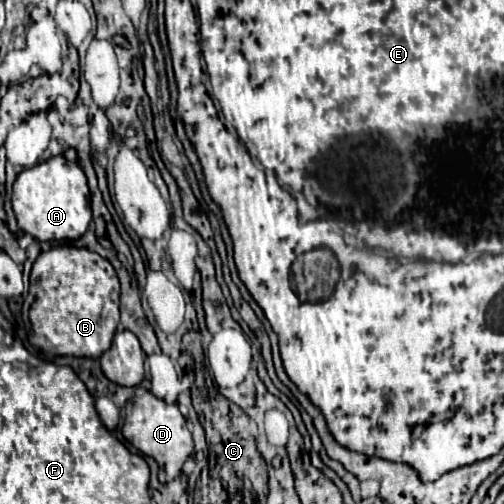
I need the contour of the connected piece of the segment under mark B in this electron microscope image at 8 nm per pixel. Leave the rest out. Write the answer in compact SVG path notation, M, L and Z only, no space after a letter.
M58 245L46 253L40 253L32 265L30 273L30 293L22 307L22 319L32 347L52 353L52 355L72 355L100 359L104 351L110 349L116 327L120 323L120 281L114 267L102 259L98 253L88 249Z

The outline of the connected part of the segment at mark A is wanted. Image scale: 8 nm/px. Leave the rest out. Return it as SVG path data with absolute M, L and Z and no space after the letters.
M56 155L44 163L24 169L14 181L12 209L18 219L18 227L34 239L74 241L86 233L92 219L86 175L80 165L68 163L62 155Z

